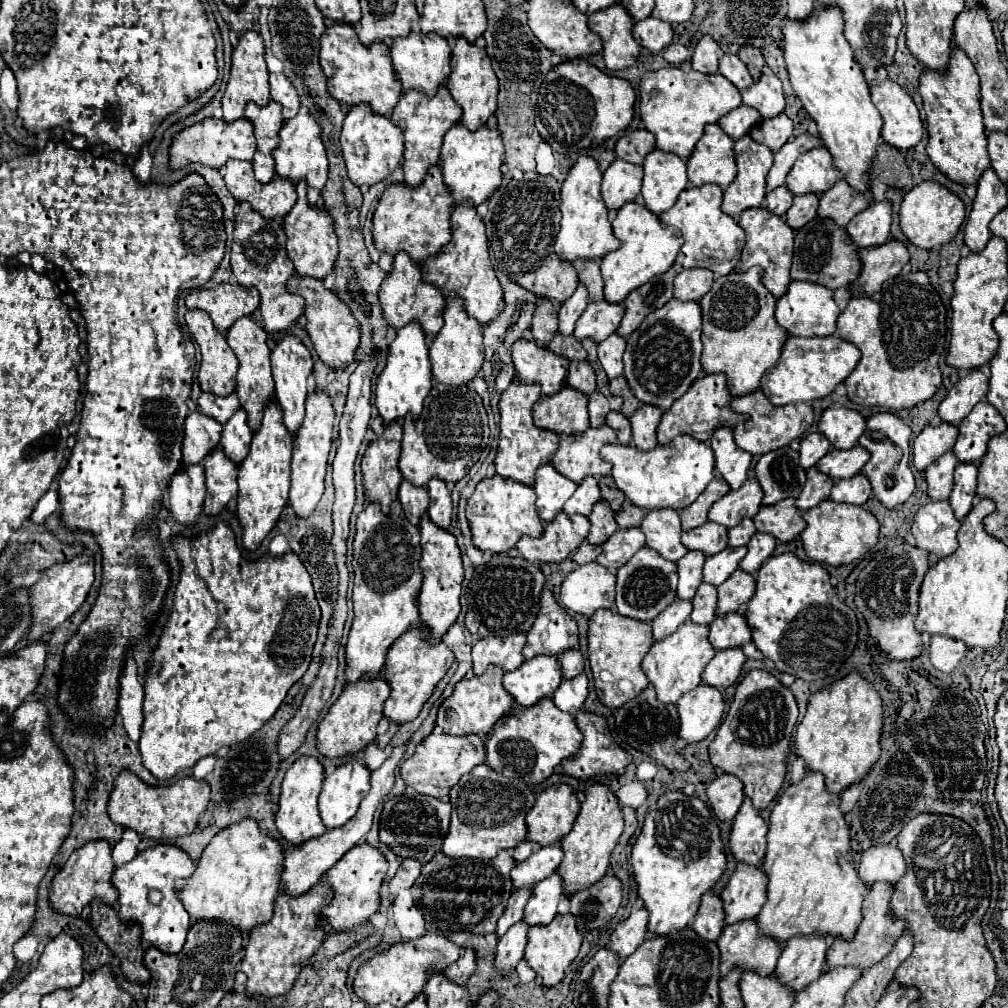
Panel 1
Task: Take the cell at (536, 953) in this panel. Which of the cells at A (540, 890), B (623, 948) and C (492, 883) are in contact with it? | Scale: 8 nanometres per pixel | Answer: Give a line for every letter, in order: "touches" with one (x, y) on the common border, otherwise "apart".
A: touches (544, 924)
B: apart
C: apart

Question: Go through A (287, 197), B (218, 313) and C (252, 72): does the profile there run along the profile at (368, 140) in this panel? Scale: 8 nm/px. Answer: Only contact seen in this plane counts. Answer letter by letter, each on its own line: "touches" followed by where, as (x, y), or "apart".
A: apart
B: apart
C: apart

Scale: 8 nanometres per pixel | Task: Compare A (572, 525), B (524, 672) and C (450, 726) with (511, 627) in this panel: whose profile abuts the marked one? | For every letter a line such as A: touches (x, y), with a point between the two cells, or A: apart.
A: touches (529, 562)
B: apart
C: apart

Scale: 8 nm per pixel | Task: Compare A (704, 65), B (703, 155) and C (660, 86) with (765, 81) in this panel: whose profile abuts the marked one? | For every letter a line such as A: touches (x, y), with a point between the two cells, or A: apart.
A: apart
B: apart
C: touches (740, 97)

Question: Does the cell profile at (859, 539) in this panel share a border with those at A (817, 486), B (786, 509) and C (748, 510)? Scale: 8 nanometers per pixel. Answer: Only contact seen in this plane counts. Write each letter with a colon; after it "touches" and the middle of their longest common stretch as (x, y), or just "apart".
A: touches (815, 506)
B: touches (805, 524)
C: apart

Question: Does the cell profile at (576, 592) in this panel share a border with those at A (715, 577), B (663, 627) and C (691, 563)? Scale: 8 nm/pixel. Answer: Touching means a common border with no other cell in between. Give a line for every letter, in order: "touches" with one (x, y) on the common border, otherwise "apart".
A: apart
B: apart
C: apart

